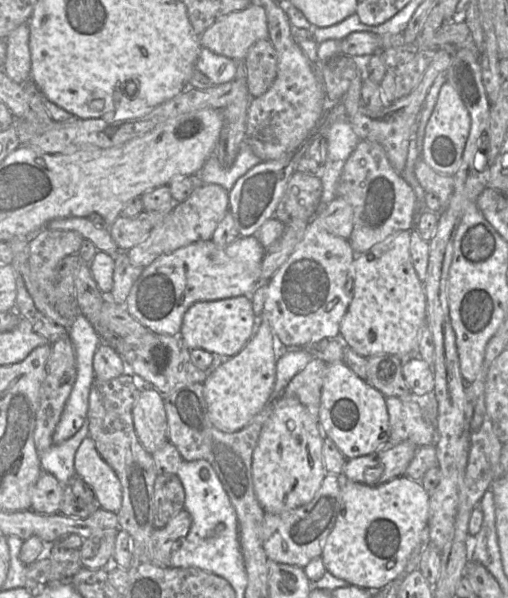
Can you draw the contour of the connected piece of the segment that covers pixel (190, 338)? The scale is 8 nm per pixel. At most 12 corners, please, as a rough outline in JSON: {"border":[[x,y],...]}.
{"border":[[247,296],[200,301],[179,336],[232,357],[251,340]]}

